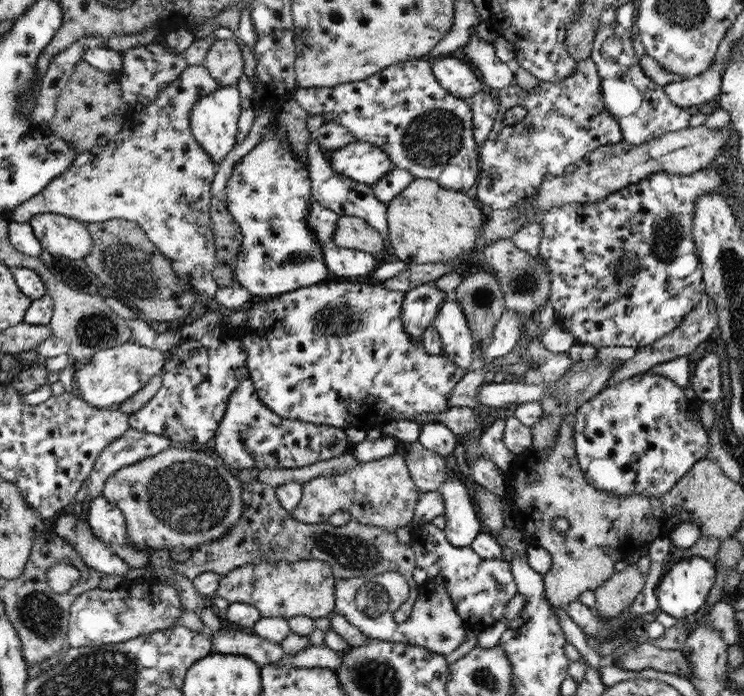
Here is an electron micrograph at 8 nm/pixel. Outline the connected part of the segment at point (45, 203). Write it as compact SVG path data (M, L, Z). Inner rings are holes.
M188 65L181 76L174 80L160 95L146 106L146 110L130 116L122 130L116 133L112 140L104 145L92 147L81 152L70 168L54 178L47 188L24 204L17 206L10 215L12 221L18 223L30 222L38 213L66 215L80 223L100 223L113 219L122 219L138 224L158 250L172 259L174 271L178 274L178 282L186 289L198 293L198 297L210 300L214 292L218 292L218 284L213 270L216 268L216 238L208 228L212 220L210 206L210 184L216 174L216 166L209 153L196 139L191 124L191 114L198 97L216 93L221 88L209 74L204 65Z

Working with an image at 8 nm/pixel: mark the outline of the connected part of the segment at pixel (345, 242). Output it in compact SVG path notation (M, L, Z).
M341 216L337 221L332 245L376 254L384 248L385 239L366 220Z

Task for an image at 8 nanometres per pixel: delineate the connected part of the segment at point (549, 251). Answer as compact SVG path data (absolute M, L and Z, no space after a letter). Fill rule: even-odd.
M710 166L692 174L678 175L654 172L648 178L629 184L619 191L609 194L601 201L595 203L564 204L564 206L550 208L546 214L539 218L543 230L538 255L550 267L552 294L550 294L547 304L554 309L554 314L556 314L555 323L570 331L570 334L574 335L577 344L591 344L596 349L604 348L604 346L637 346L636 348L641 349L676 329L682 322L682 319L696 308L696 305L700 303L700 299L704 295L704 289L702 288L703 272L692 236L696 197L704 192L708 193L708 191L716 191L716 193L727 196L725 188L726 180L724 180L724 175ZM624 255L634 255L634 275L625 275L621 282L615 282L614 269L616 269L616 265L618 265L620 271L625 272L625 264L622 264L622 261L625 261Z

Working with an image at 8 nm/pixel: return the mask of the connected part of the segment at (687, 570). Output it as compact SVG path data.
M700 557L681 559L668 572L661 575L655 588L657 604L663 612L677 619L694 615L706 602L714 582L716 582L716 570L712 561Z

